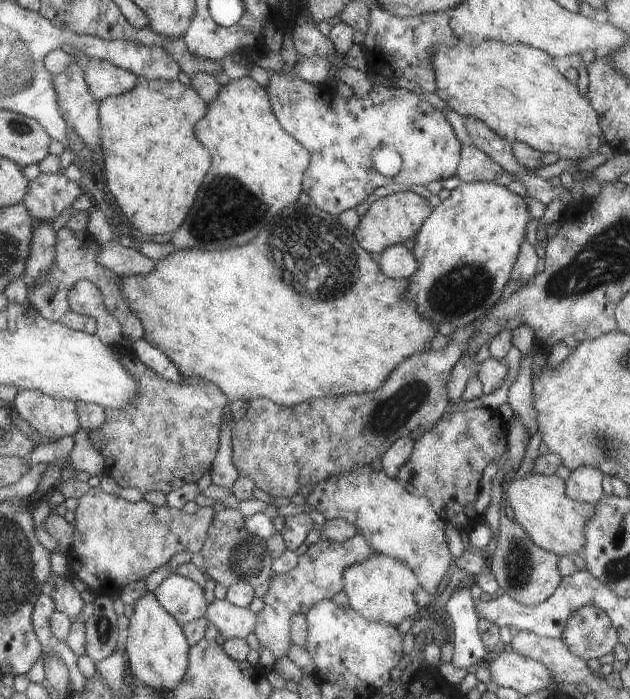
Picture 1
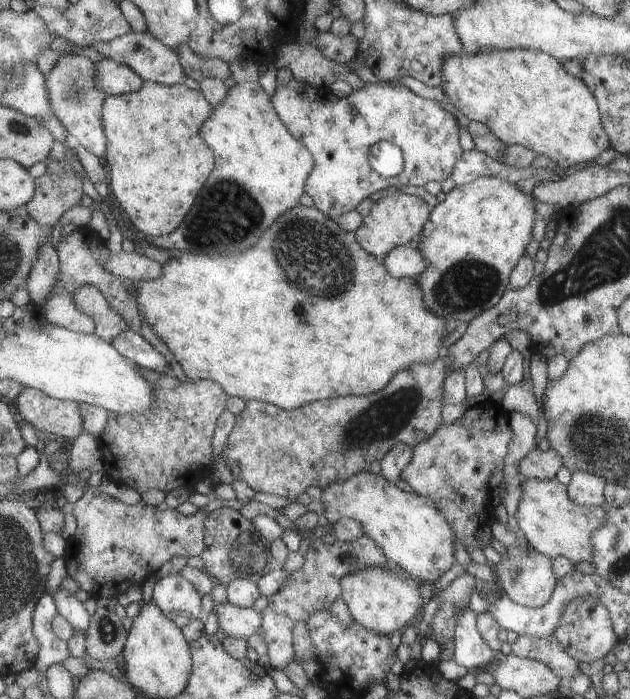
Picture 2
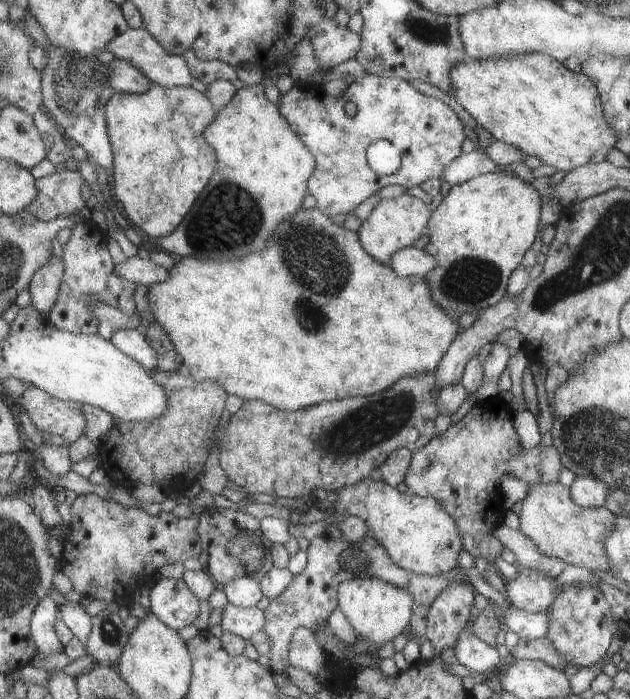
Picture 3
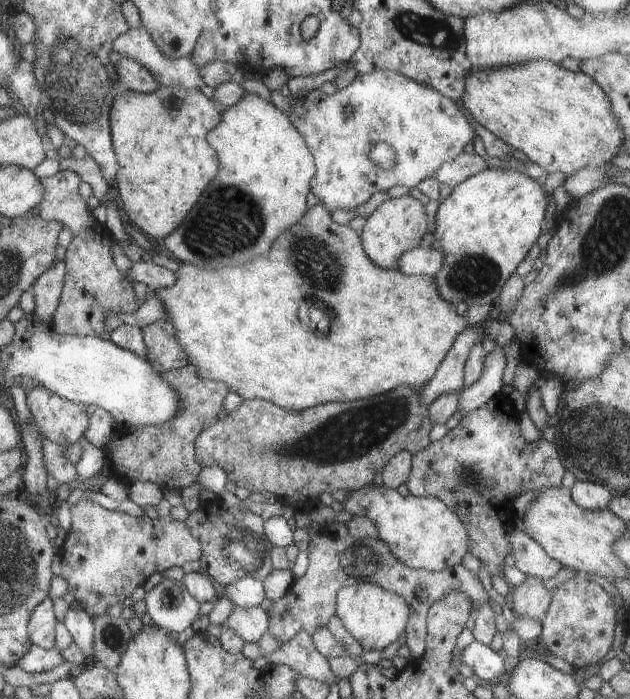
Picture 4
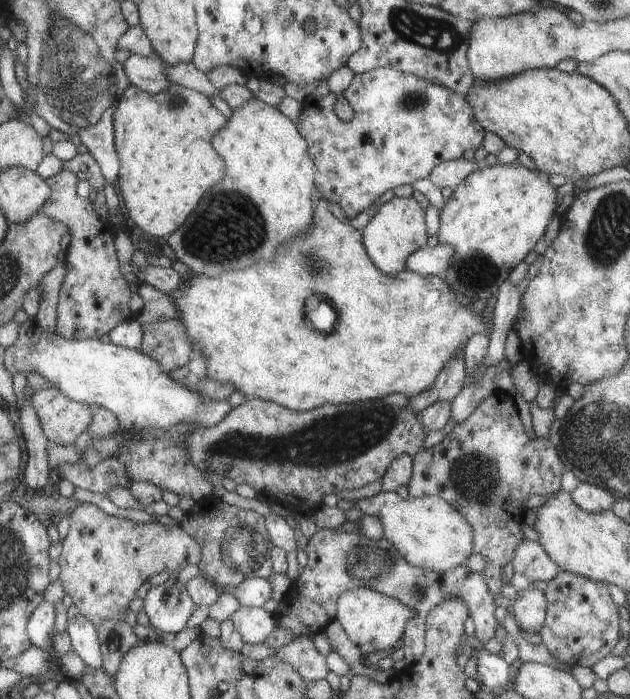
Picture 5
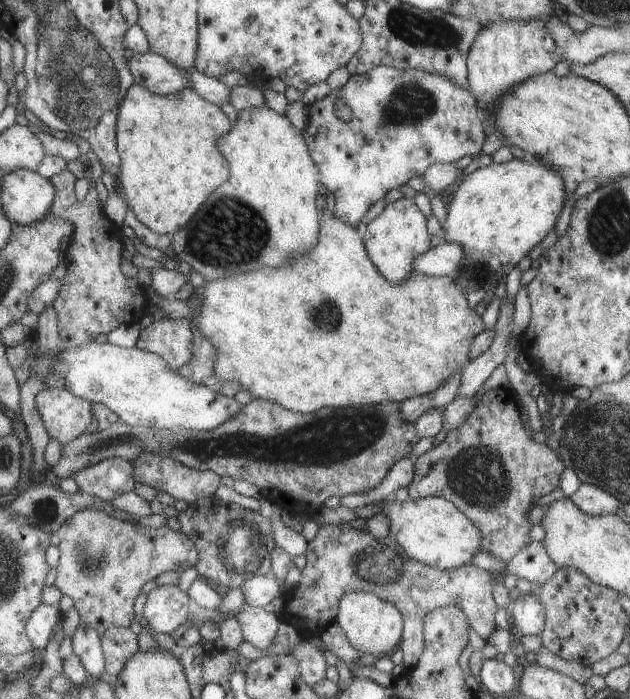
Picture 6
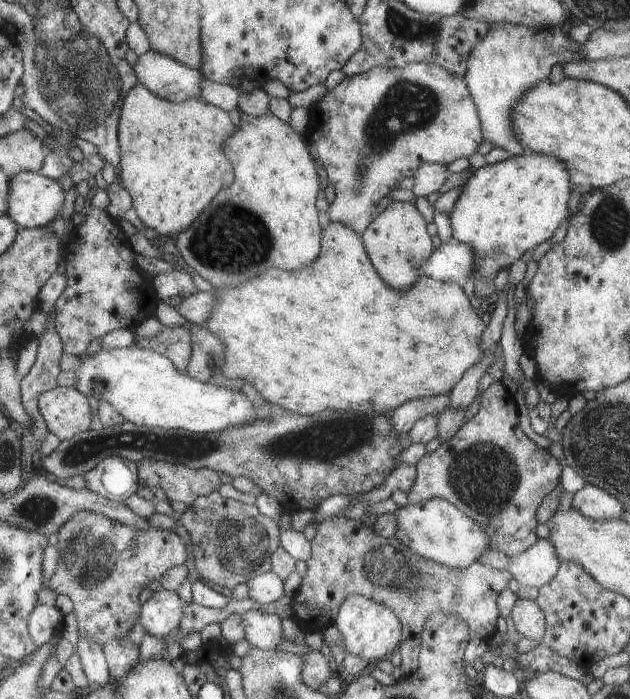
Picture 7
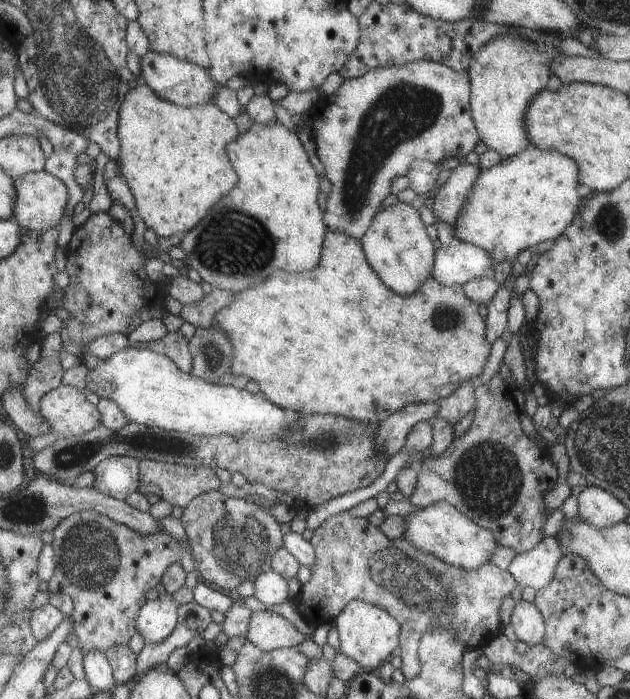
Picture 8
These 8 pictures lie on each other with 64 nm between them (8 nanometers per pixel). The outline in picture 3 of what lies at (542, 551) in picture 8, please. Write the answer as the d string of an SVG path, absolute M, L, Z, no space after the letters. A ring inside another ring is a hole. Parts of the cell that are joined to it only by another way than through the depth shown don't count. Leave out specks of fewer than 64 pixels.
M503 522L499 526L495 526L494 535L507 550L513 552L515 563L518 566L543 570L545 574L555 578L566 565L561 558L546 557L544 554L539 554L535 544L527 536L523 536L519 531L512 530Z

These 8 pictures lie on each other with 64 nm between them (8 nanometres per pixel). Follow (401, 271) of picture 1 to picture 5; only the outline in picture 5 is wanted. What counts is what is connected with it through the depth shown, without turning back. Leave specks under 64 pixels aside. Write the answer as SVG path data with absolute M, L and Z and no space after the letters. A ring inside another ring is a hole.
M449 244L423 247L406 258L406 269L422 275L442 275L451 262L453 248Z

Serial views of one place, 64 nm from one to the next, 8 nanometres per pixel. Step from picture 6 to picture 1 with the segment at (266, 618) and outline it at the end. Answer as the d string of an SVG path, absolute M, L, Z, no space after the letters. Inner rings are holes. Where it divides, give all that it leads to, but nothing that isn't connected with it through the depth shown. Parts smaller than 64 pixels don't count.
M214 599L206 606L204 617L210 621L218 634L225 639L245 639L254 632L258 623L258 616L247 607L235 607L225 600Z

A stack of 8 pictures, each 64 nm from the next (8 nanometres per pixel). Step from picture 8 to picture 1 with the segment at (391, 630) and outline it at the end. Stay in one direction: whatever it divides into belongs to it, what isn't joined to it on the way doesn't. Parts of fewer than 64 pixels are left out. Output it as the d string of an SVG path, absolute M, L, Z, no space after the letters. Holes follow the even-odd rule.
M377 552L364 562L349 566L342 573L342 592L348 599L348 606L363 619L390 626L398 626L405 618L416 618L415 612L421 606L434 601L432 594L422 588L405 563Z

